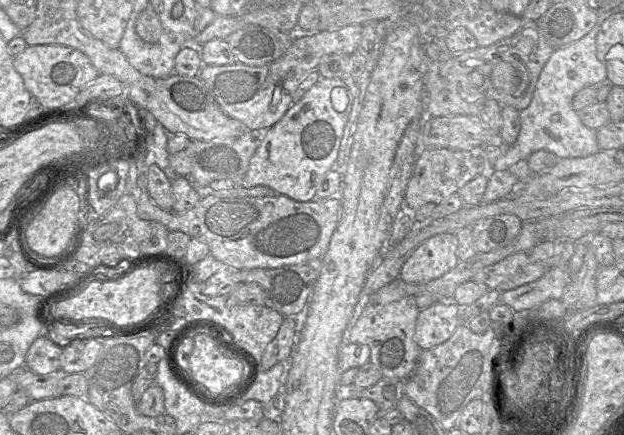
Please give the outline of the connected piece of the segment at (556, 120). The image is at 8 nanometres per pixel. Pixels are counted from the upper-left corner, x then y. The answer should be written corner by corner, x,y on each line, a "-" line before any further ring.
604,21
595,25
580,40
554,50
539,75
529,106
519,113
521,127
516,141
511,146
505,148
504,154
495,162
493,170
507,170
516,164
522,164
526,162
533,152
542,149
554,153
560,159
586,157
599,151
596,130
586,127
581,122
577,111
572,108
572,99
576,93
585,87
597,87
601,83
608,82
607,68
598,59
596,48
597,35

